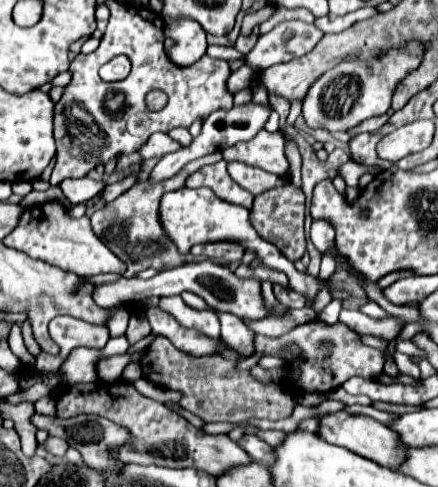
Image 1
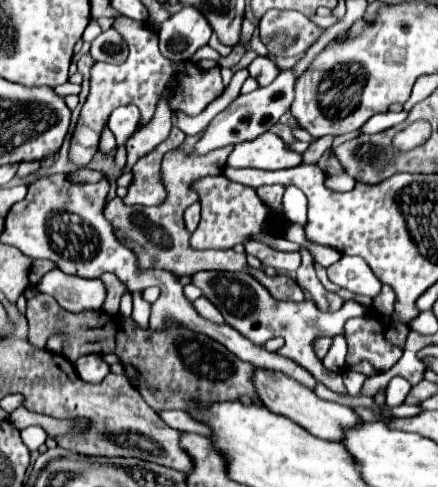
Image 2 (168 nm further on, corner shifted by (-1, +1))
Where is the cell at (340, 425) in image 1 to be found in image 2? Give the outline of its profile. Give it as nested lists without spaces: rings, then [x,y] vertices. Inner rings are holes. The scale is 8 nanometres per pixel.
[[[255,369],[251,381],[255,385],[255,393],[257,393],[259,401],[267,409],[289,417],[291,421],[295,421],[297,425],[301,425],[305,431],[309,431],[311,435],[315,435],[319,439],[339,441],[343,437],[343,427],[353,427],[355,423],[361,423],[361,419],[349,407],[317,397],[311,389],[307,389],[305,385],[299,385],[295,379],[291,379],[279,371]]]

